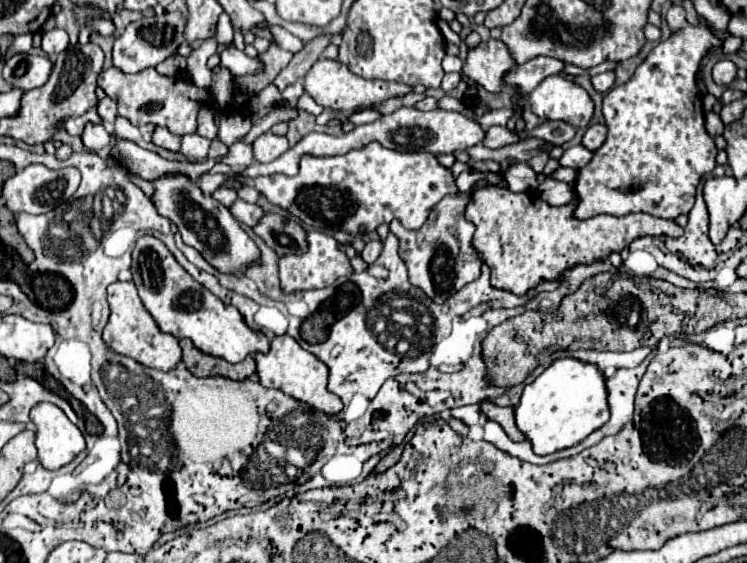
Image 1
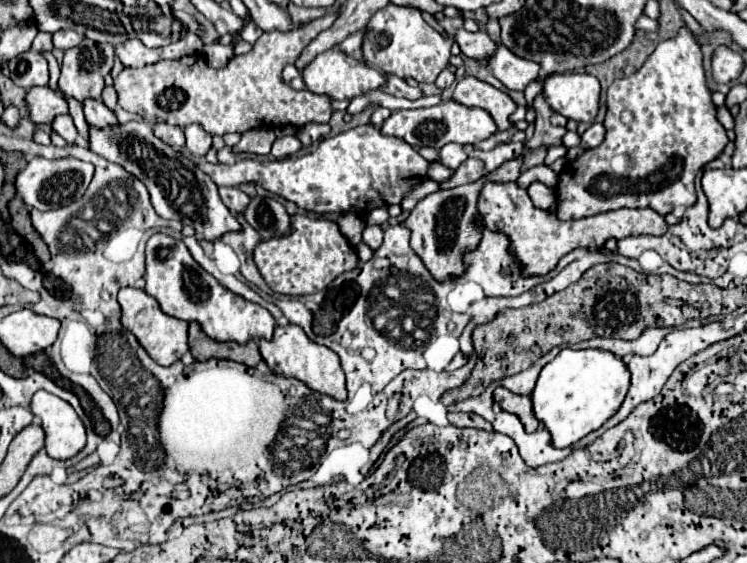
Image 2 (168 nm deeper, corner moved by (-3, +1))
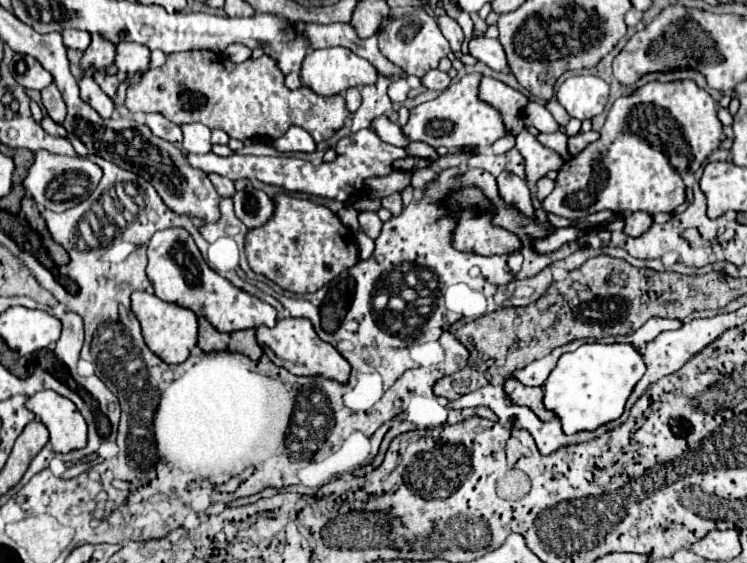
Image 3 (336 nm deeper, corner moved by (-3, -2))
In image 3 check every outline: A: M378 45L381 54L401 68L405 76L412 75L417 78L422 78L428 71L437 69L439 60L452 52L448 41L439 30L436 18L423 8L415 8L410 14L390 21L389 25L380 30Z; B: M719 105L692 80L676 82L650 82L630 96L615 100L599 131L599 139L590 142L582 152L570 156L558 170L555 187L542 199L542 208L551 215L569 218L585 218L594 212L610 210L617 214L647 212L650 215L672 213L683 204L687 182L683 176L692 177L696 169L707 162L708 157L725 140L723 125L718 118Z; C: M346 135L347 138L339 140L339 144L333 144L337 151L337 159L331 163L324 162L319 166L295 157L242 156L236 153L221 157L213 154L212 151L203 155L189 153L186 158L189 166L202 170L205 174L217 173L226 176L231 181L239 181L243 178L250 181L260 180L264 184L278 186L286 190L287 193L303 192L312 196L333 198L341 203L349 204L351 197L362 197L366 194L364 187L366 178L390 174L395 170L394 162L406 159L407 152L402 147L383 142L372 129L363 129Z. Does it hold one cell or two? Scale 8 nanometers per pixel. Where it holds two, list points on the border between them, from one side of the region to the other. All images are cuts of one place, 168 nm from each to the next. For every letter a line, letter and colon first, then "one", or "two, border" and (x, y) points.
A: one
B: one
C: one

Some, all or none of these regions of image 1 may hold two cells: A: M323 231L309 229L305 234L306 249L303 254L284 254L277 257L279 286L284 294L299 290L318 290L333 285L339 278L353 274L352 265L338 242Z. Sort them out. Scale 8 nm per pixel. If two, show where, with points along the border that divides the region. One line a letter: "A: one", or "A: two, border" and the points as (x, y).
A: one

